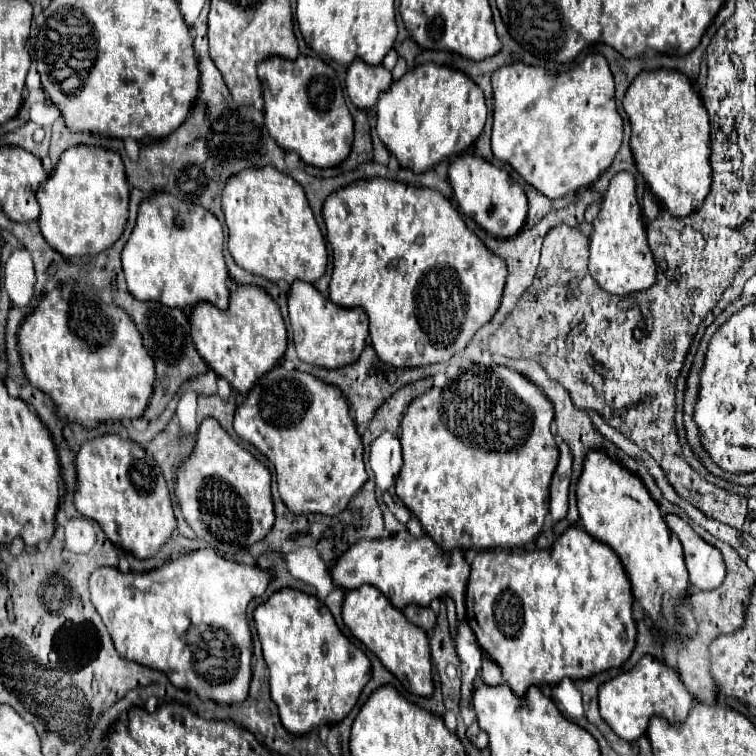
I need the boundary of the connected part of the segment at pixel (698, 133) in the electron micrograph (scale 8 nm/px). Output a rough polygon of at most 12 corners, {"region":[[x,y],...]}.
{"region":[[687,75],[623,97],[631,151],[677,217],[709,193],[711,123]]}

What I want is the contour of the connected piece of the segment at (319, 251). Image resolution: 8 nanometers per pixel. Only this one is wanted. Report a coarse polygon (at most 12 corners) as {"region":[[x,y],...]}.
{"region":[[275,167],[223,189],[229,253],[315,283],[327,249],[305,191]]}

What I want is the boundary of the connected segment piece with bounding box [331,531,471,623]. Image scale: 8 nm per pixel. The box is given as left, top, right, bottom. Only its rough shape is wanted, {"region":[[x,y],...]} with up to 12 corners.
{"region":[[427,535],[357,541],[335,585],[377,587],[397,609],[451,597],[465,623],[471,565]]}

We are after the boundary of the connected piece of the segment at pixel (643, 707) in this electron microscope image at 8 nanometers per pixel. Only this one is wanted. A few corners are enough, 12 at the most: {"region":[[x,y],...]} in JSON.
{"region":[[655,659],[599,687],[599,711],[623,739],[653,715],[687,719],[693,697]]}

